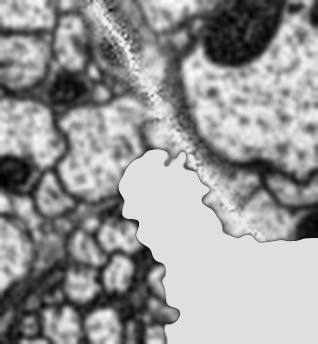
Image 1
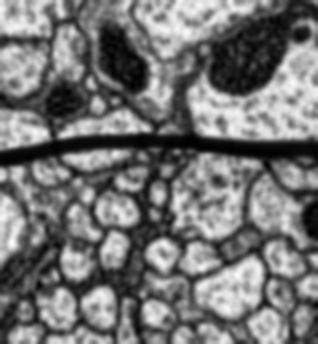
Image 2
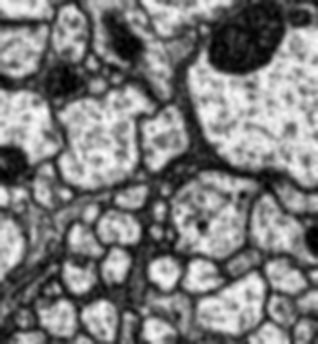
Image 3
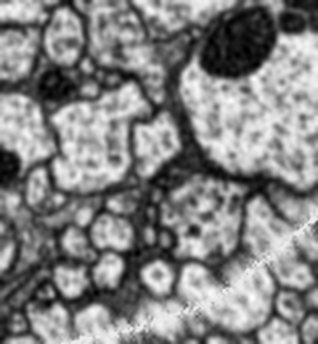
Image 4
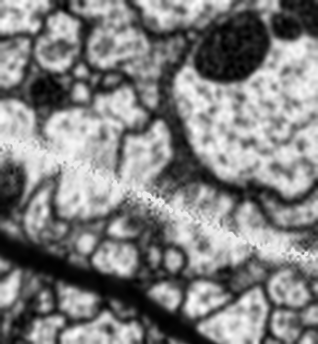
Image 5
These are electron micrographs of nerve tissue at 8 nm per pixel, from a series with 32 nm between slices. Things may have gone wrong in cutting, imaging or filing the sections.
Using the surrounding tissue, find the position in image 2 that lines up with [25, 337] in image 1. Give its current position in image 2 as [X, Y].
[21, 322]

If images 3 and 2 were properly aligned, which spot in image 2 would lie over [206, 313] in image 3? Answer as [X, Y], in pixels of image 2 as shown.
[205, 293]

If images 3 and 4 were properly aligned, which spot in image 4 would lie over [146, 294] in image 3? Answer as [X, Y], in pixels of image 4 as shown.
[138, 299]

